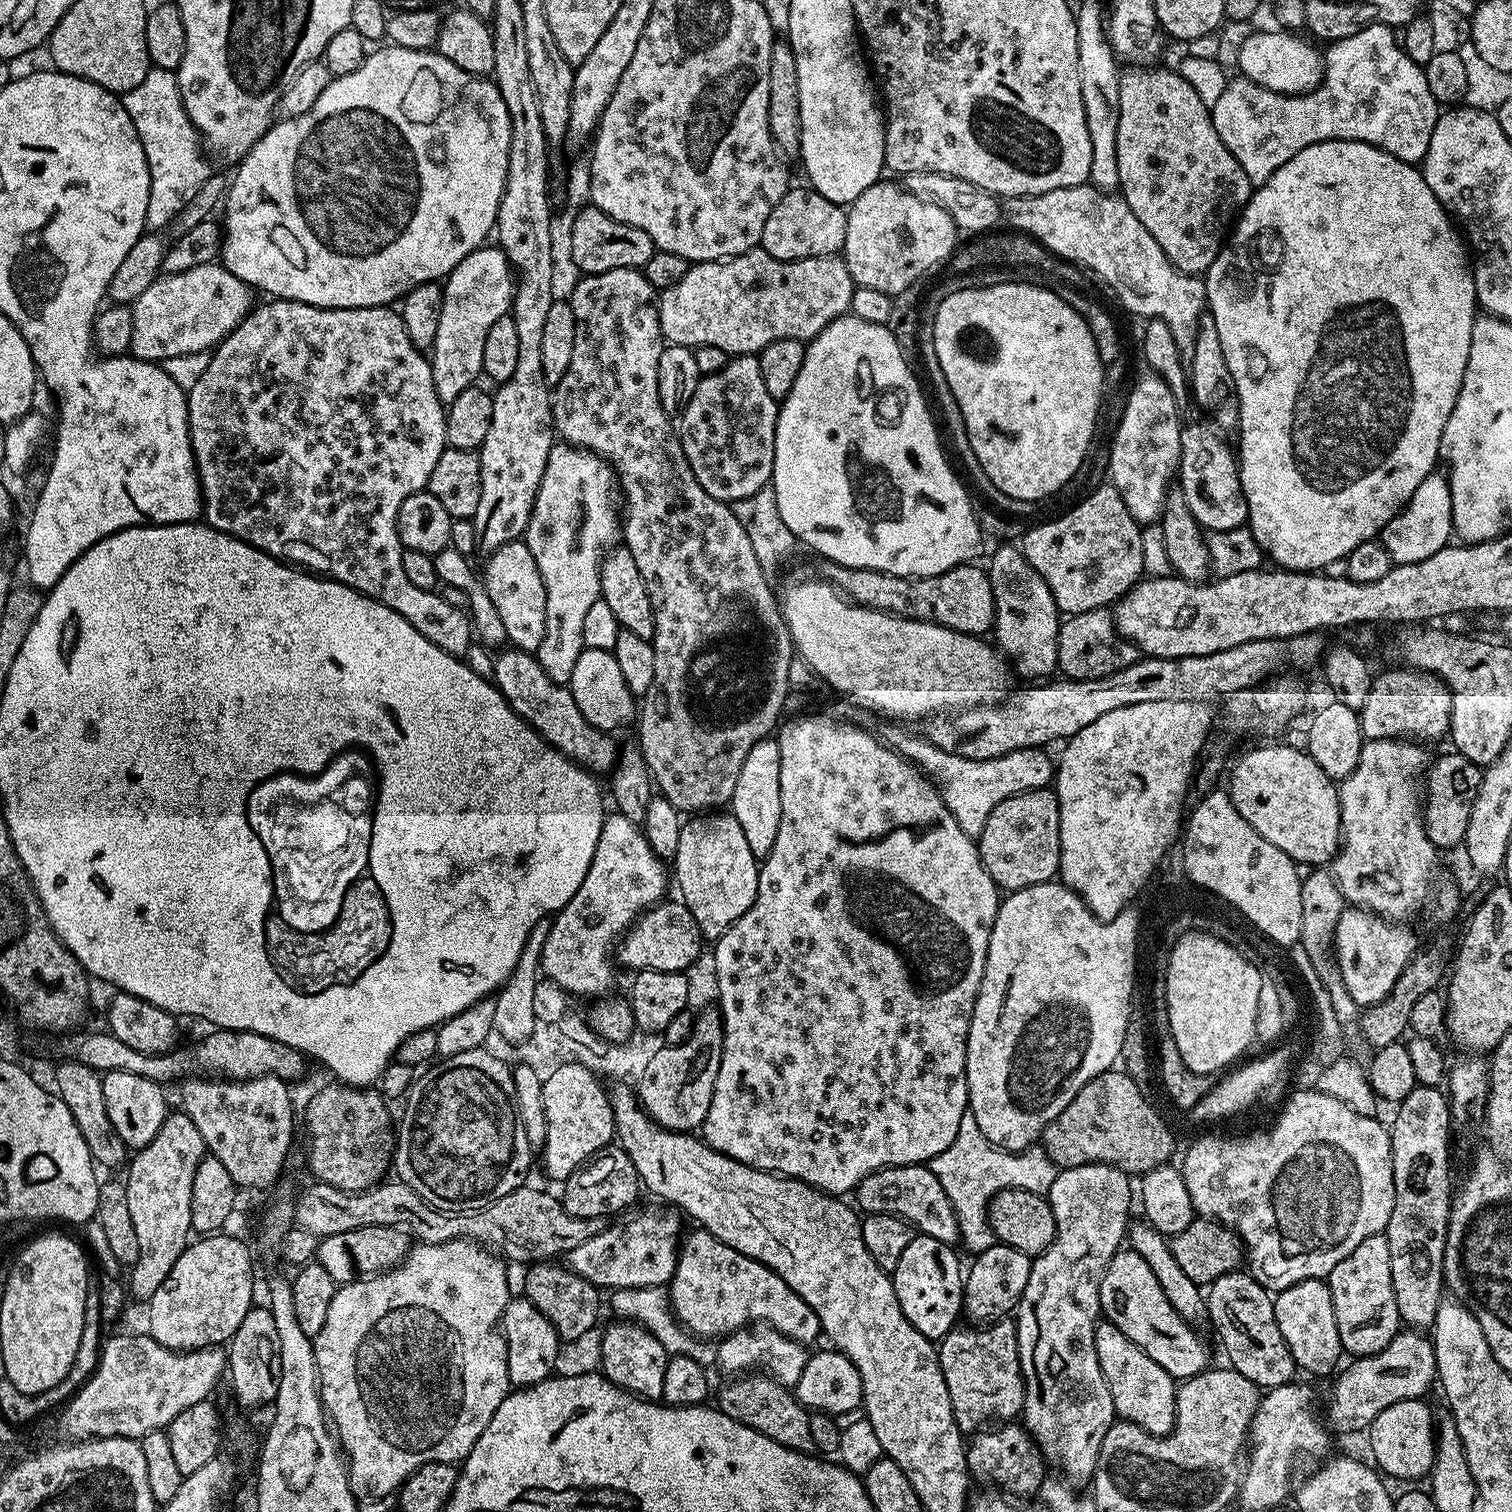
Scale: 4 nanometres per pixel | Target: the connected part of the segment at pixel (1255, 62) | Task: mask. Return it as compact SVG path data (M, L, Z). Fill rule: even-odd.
M1273 28L1268 32L1254 30L1242 45L1237 67L1241 75L1255 84L1266 86L1276 93L1303 95L1311 92L1320 84L1324 74L1324 61L1321 51L1317 50L1301 35L1287 30Z

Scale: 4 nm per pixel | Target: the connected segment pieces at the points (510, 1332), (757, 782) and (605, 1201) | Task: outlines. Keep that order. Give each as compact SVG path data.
M517 1294L509 1299L498 1328L506 1342L506 1370L509 1385L513 1389L529 1388L555 1373L555 1359L560 1352L561 1338L554 1326L550 1326L550 1318L546 1318L546 1314L542 1314L542 1310L538 1310L538 1306L534 1306L527 1296Z
M765 738L750 746L750 754L746 754L742 770L738 774L738 782L734 786L730 814L738 818L738 826L742 826L742 834L746 834L746 842L752 853L758 858L768 856L774 846L774 838L778 838L778 822L782 814L780 746L775 739Z
M609 1146L596 1153L587 1164L583 1164L574 1174L563 1181L564 1196L562 1203L565 1210L578 1218L612 1218L615 1212L628 1208L636 1200L636 1195L642 1192L640 1175L634 1170L634 1162L619 1146Z

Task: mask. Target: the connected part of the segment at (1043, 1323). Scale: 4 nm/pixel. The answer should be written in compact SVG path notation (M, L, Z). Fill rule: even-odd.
M1087 1164L1086 1166L1061 1168L1057 1171L1054 1178L1054 1186L1050 1186L1050 1190L1046 1193L1047 1202L1054 1214L1056 1237L1054 1238L1054 1242L1050 1242L1050 1246L1042 1255L1032 1260L1030 1282L1026 1282L1024 1296L1014 1309L1016 1333L1018 1334L1018 1354L1020 1355L1020 1365L1022 1366L1022 1374L1024 1375L1022 1427L1032 1437L1034 1443L1039 1446L1045 1461L1051 1467L1053 1464L1054 1467L1061 1468L1061 1470L1056 1470L1062 1473L1063 1479L1076 1486L1081 1486L1080 1484L1087 1485L1092 1477L1095 1476L1098 1454L1102 1450L1102 1440L1106 1438L1106 1430L1110 1430L1110 1426L1117 1419L1114 1402L1110 1398L1110 1390L1106 1386L1106 1378L1102 1374L1102 1366L1098 1362L1098 1350L1094 1350L1094 1334L1096 1333L1096 1325L1102 1316L1100 1310L1100 1283L1104 1277L1104 1271L1106 1270L1106 1266L1110 1266L1110 1262L1115 1258L1117 1252L1121 1251L1130 1227L1128 1211L1132 1208L1132 1200L1134 1204L1134 1184L1131 1184L1128 1180L1131 1180L1129 1173L1124 1172L1121 1168L1115 1168L1112 1164Z

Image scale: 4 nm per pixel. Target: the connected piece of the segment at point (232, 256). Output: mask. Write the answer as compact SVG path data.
M395 46L387 47L380 48L377 52L369 51L365 55L362 66L358 66L358 70L354 70L345 76L333 78L330 86L326 86L326 90L318 96L318 102L314 102L314 106L310 106L310 110L306 110L306 114L290 116L273 123L266 135L244 155L243 160L239 161L237 168L240 169L237 170L236 177L230 180L230 187L226 192L228 228L226 224L224 242L220 245L219 259L222 261L224 268L230 270L230 274L234 274L234 278L238 278L243 284L247 284L249 289L257 290L256 288L261 288L262 291L269 292L269 297L306 302L307 304L313 304L315 308L378 308L388 306L393 303L391 300L399 301L410 289L416 288L420 284L443 281L454 270L454 266L458 266L458 262L462 262L462 258L466 258L466 254L470 254L475 248L481 247L487 241L484 239L493 235L498 206L502 202L502 194L506 186L506 170L510 158L510 114L506 110L506 102L502 100L502 94L498 90L498 86L491 79L470 74L466 70L462 70L462 66L454 66L454 62L450 62L450 58L440 55L435 50L423 52L422 50L406 50Z

